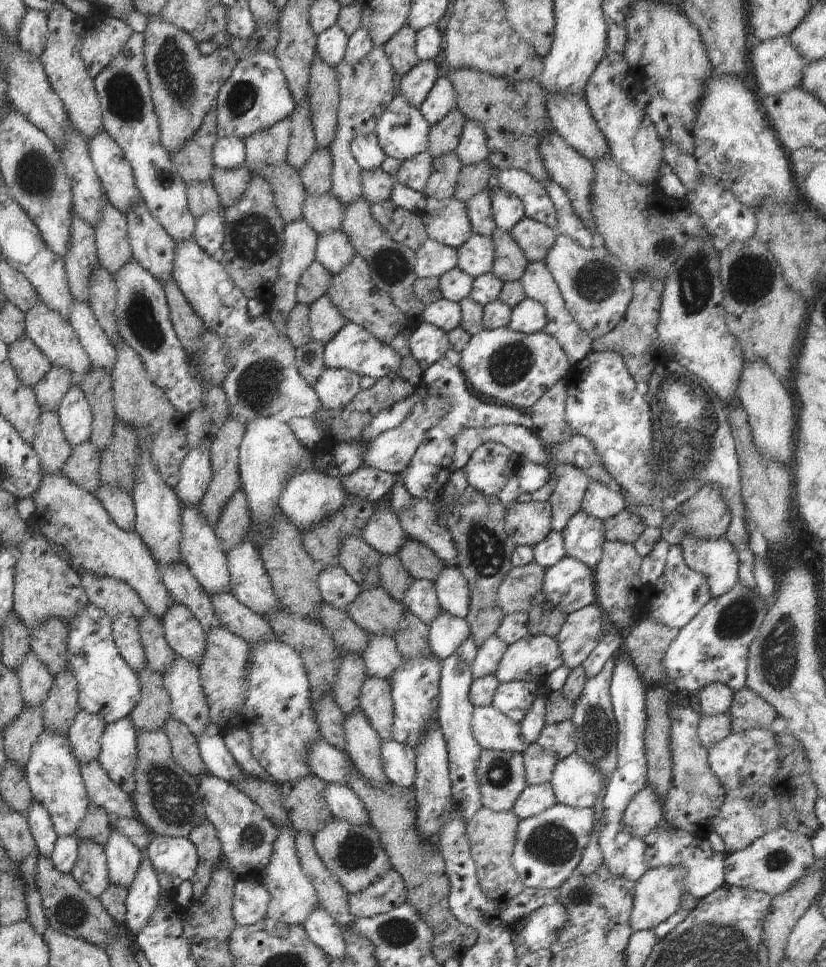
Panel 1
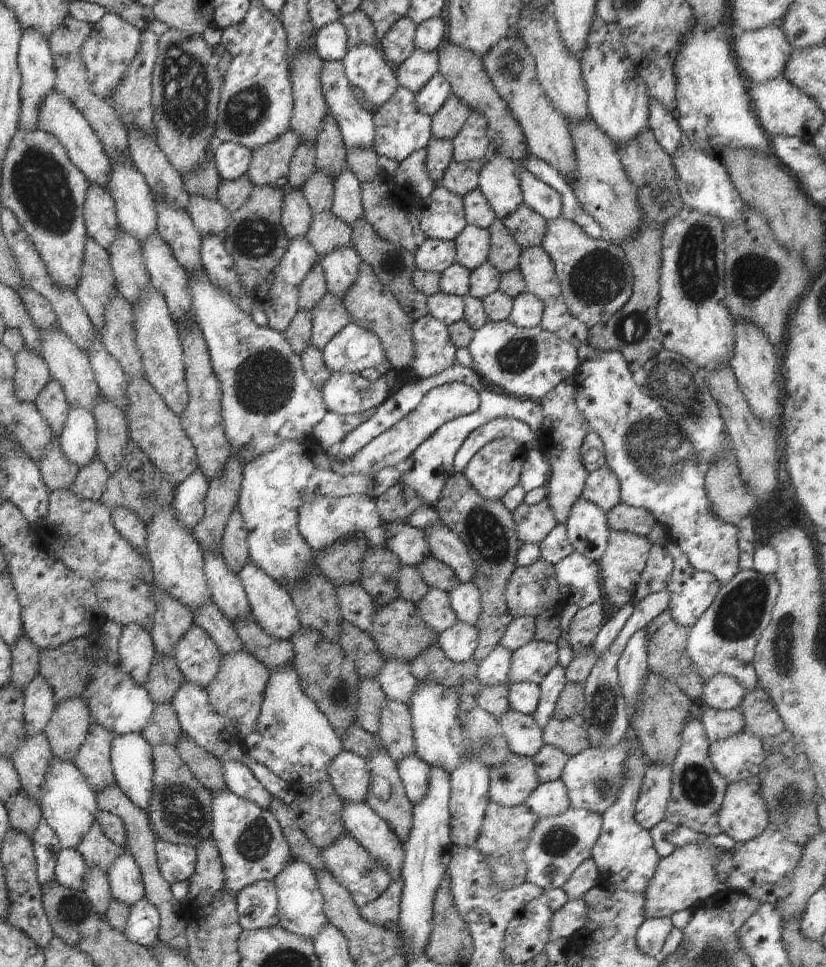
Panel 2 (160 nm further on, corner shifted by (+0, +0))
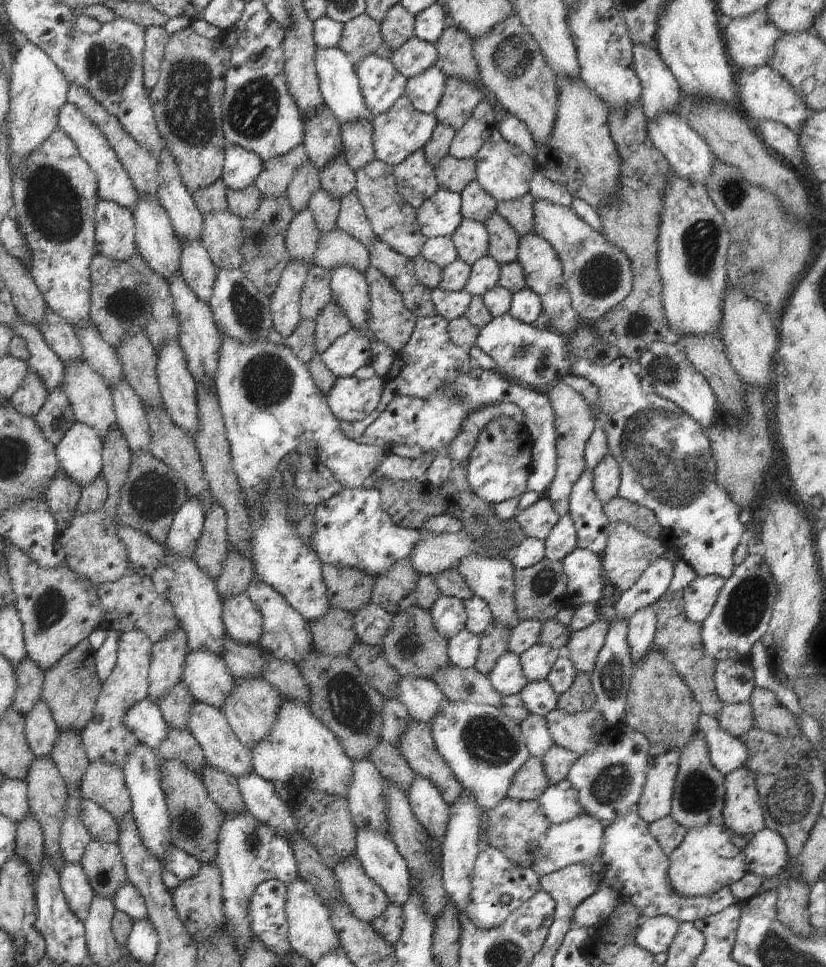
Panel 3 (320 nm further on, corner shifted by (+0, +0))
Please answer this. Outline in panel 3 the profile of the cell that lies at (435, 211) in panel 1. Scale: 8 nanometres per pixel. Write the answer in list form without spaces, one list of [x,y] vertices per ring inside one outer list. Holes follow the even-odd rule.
[[[439,188],[417,209],[417,219],[425,237],[451,236],[463,219],[461,194]]]

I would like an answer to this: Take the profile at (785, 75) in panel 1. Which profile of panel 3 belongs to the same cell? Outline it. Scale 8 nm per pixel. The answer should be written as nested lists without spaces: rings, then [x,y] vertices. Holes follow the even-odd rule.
[[[765,10],[733,18],[722,29],[727,54],[736,69],[769,64],[775,40],[782,34]]]

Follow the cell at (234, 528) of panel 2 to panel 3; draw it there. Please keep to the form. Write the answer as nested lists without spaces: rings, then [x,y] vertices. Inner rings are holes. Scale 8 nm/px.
[[[237,549],[230,550],[222,574],[215,580],[215,589],[221,602],[234,595],[246,593],[254,577],[256,574],[252,560],[242,555]]]

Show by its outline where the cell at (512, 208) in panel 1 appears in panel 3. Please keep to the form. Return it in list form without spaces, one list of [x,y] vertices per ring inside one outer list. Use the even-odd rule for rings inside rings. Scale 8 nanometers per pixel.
[[[492,129],[490,138],[474,158],[477,180],[490,196],[498,201],[520,198],[529,193],[530,181],[538,171],[535,161],[529,159],[515,144],[508,142],[499,129]]]

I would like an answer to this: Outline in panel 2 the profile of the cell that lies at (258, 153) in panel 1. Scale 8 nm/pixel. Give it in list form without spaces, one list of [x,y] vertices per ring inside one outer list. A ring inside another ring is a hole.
[[[289,130],[277,141],[253,151],[252,162],[247,170],[249,179],[254,185],[282,189],[287,184],[289,164],[300,143],[297,134]]]

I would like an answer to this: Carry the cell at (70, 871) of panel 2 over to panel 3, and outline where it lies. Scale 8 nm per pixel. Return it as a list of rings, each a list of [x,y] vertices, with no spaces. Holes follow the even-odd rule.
[[[65,862],[64,868],[59,872],[59,881],[69,909],[83,924],[95,897],[84,869],[80,864]]]

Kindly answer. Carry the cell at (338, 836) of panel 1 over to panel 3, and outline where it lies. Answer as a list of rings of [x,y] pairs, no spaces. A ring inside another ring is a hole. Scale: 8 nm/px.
[[[356,854],[337,862],[332,869],[344,902],[358,920],[371,923],[386,910],[386,893],[366,874]]]

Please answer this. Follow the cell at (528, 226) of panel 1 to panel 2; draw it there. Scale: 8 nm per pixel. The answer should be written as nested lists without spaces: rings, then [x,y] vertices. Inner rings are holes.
[[[524,202],[511,215],[505,216],[502,222],[522,248],[540,245],[547,229],[545,218]]]

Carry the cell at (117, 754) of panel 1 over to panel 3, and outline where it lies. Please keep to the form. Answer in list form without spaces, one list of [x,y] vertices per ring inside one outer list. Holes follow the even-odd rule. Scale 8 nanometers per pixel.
[[[140,743],[129,753],[125,767],[122,770],[125,785],[130,793],[131,814],[135,820],[140,838],[144,846],[152,853],[152,856],[155,856],[162,863],[169,849],[174,846],[169,837],[170,817],[167,802],[158,776],[160,759],[155,749]]]

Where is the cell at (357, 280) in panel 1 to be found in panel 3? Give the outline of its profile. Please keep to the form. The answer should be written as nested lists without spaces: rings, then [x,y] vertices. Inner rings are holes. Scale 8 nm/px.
[[[370,266],[364,276],[369,288],[369,331],[397,353],[410,340],[417,317],[404,306],[402,295],[380,270]]]

